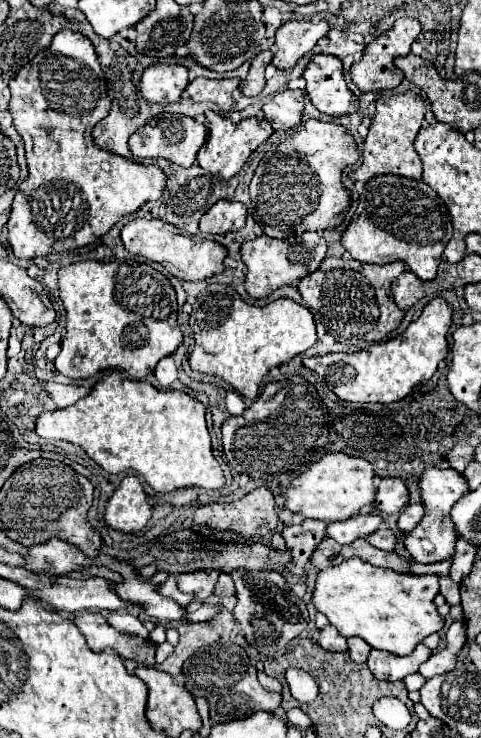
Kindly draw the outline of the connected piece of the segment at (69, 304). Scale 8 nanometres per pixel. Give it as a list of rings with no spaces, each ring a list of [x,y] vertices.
[[[84,260],[62,266],[58,270],[60,300],[66,308],[66,336],[62,340],[62,352],[54,360],[60,374],[82,380],[98,374],[106,368],[122,368],[132,378],[142,380],[154,372],[160,358],[170,356],[182,342],[182,332],[176,324],[176,294],[170,280],[146,262],[114,260],[98,262]]]

